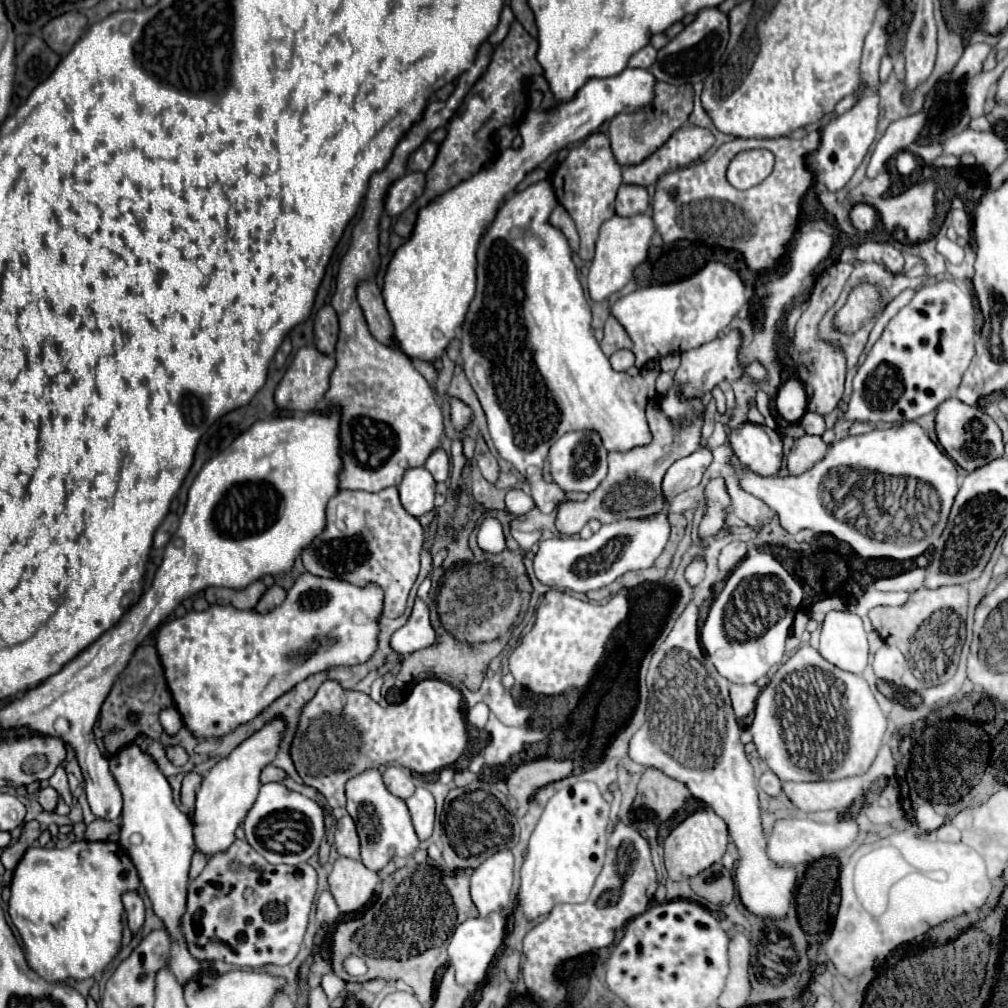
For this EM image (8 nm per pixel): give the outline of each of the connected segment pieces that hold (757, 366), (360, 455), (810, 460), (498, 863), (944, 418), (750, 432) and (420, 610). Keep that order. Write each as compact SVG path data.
M731 329L721 339L709 341L709 343L697 347L697 349L681 353L681 367L675 373L675 381L677 383L685 383L685 393L687 395L695 395L695 393L701 393L701 391L711 391L723 379L733 383L733 381L739 381L741 377L749 377L755 385L769 383L769 373L767 373L767 369L759 361L751 361L747 365L739 363L741 343L743 343L743 333L739 329Z
M487 43L481 45L473 67L459 75L459 83L447 101L427 101L427 107L417 123L405 133L405 137L397 143L391 161L387 167L369 179L369 189L363 201L361 221L353 227L351 247L345 253L339 275L337 289L331 297L331 305L339 317L339 341L335 349L335 369L331 373L329 391L323 399L323 415L339 413L339 457L341 457L341 473L339 473L339 491L345 489L361 489L361 491L383 491L387 487L399 485L403 471L409 467L423 465L433 449L441 445L443 435L443 415L439 405L433 399L433 391L429 383L421 377L421 373L413 367L411 359L403 353L393 351L387 345L375 341L367 329L361 307L355 299L355 287L363 279L371 279L379 267L379 217L383 213L383 199L389 185L405 175L405 163L409 153L413 153L431 131L445 127L451 115L461 105L469 87L485 73L491 59L491 47Z
M803 435L795 439L795 445L787 457L787 469L789 475L801 475L809 471L817 461L825 457L827 445L821 441L821 437L815 435Z
M497 851L483 861L471 875L471 899L479 917L493 911L509 911L513 885L513 855L511 851Z
M947 399L937 409L935 425L937 425L937 439L939 439L941 447L967 473L979 469L981 465L989 465L989 461L995 461L997 457L1003 457L1005 455L1003 453L1005 443L1003 443L1001 429L979 407L965 405L959 399Z
M741 423L729 435L733 453L739 461L757 475L775 475L781 467L783 443L775 431L765 425Z
M417 599L413 605L413 613L409 621L397 629L391 637L391 647L397 653L409 655L413 651L425 649L435 643L435 629L429 619L429 605L423 599Z

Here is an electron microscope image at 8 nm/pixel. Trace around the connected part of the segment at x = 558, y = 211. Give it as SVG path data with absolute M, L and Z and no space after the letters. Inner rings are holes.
M557 205L557 207L553 209L553 213L551 213L549 221L551 221L551 225L553 225L553 227L557 227L557 229L561 229L561 231L563 231L563 235L567 237L567 241L569 241L571 249L573 249L573 251L577 251L577 249L579 249L579 235L577 235L575 223L573 223L573 219L569 217L567 209L565 209L563 205Z

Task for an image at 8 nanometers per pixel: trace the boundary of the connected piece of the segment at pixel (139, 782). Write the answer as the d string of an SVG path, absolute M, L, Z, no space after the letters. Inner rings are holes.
M135 743L125 745L113 757L109 757L111 773L121 789L123 795L123 815L121 815L121 831L119 831L119 845L129 853L139 879L151 899L153 911L157 917L163 919L167 931L171 933L171 961L169 969L185 985L193 973L199 973L199 961L193 959L187 951L187 945L179 933L179 919L185 911L187 899L187 873L191 865L191 857L195 853L193 843L193 825L185 813L173 801L173 791L161 769L157 767L155 759L141 751Z

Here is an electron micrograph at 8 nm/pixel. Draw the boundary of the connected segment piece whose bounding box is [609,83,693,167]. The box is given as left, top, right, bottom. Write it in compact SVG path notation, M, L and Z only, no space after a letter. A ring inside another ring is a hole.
M657 83L655 99L645 105L639 111L633 113L619 113L609 123L609 141L611 151L619 165L639 165L649 155L653 155L681 125L687 123L691 111L693 111L693 87L691 85L669 85L669 83Z

